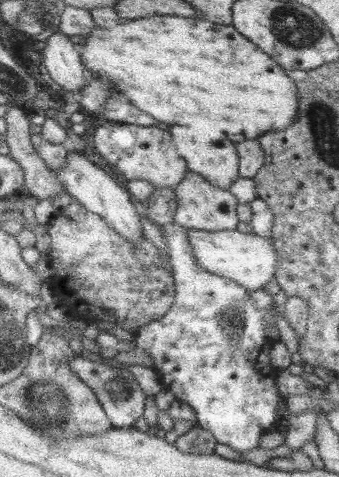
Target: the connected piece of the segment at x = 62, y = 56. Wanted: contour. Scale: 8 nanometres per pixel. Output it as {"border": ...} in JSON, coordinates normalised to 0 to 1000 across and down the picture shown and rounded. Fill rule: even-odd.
{"border":[[[177,65],[147,71],[124,115],[142,155],[195,193],[227,199],[265,170],[268,157],[242,136],[239,111],[206,88],[201,71]]]}

